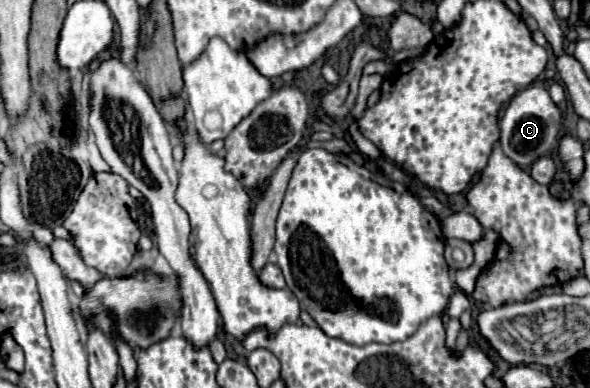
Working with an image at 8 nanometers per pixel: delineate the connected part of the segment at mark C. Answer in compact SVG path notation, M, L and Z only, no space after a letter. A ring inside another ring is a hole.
M532 84L520 90L510 100L500 120L500 146L504 154L510 160L514 160L518 166L530 166L534 160L548 154L556 146L558 132L560 132L560 120L562 120L562 112L552 102L548 90L542 84Z

